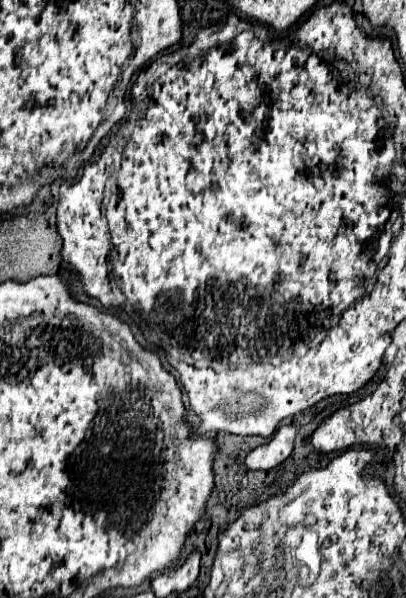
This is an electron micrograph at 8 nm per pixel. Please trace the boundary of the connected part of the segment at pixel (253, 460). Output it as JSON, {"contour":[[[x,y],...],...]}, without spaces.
{"contour":[[[281,426],[273,438],[269,438],[265,444],[257,446],[249,452],[245,464],[251,470],[271,470],[285,462],[293,452],[293,440],[295,440],[297,428],[295,426]]]}

